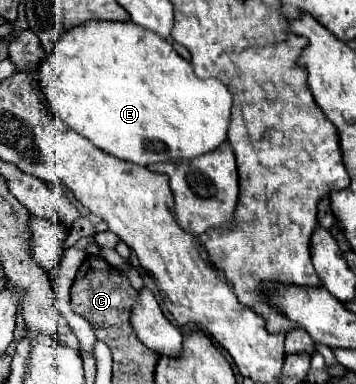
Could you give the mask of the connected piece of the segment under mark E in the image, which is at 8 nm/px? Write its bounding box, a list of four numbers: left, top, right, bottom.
[40,22,232,166]

